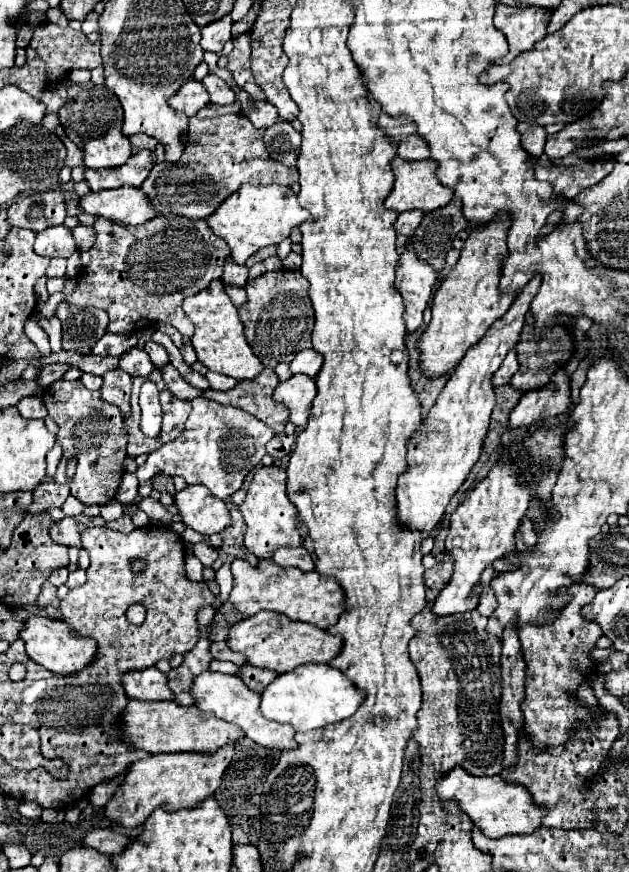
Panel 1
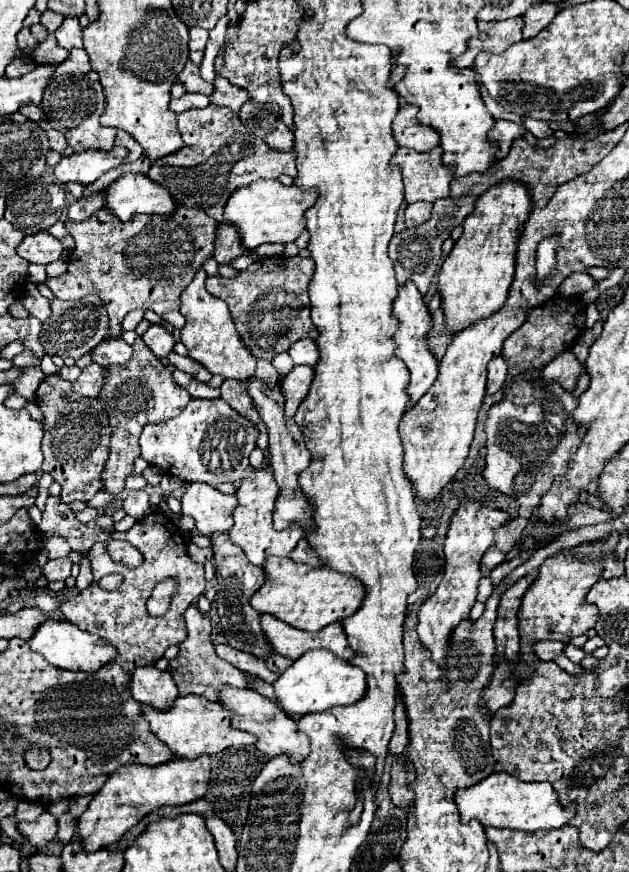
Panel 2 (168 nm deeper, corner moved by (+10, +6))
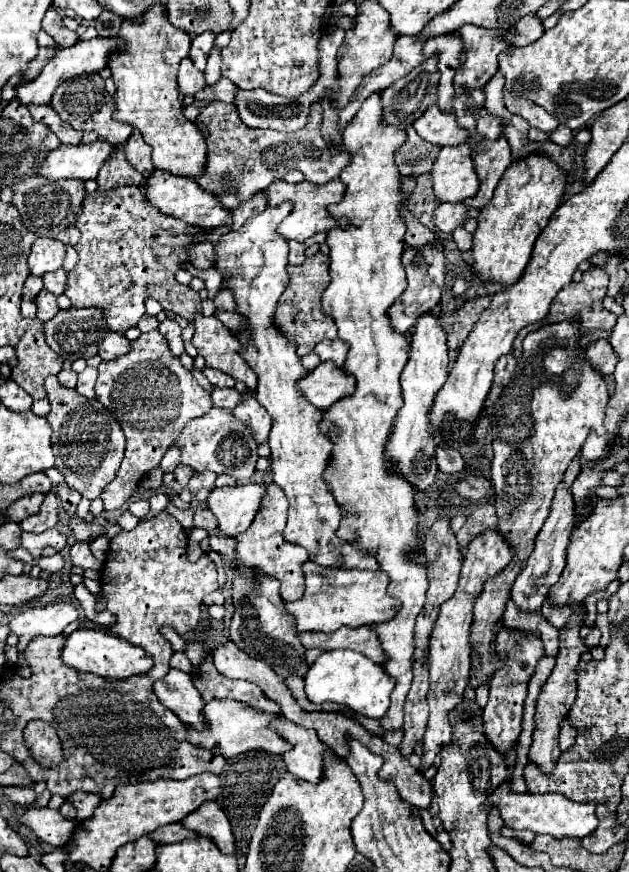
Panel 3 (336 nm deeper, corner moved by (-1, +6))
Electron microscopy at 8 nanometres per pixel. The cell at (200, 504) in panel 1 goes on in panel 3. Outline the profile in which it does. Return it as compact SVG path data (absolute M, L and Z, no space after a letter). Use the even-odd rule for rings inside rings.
M257 483L241 487L221 487L213 489L207 499L207 507L217 517L219 531L229 537L235 537L249 529L265 493L267 489Z

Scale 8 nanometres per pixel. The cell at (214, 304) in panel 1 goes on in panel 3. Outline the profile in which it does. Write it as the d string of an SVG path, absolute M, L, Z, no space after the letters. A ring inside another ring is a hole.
M195 317L193 345L205 359L207 367L219 369L231 375L235 381L243 381L249 389L255 389L255 373L243 361L239 353L239 341L217 317Z

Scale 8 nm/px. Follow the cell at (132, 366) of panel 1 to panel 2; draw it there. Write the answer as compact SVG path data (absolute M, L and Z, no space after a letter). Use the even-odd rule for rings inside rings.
M106 339L94 349L92 357L94 357L94 363L102 367L124 365L128 357L132 357L132 347L124 339Z

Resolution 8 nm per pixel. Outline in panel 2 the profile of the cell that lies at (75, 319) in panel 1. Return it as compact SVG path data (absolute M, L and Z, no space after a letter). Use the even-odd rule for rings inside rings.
M88 295L76 301L52 299L52 315L48 317L48 321L42 323L42 333L40 333L40 341L48 355L78 359L90 349L94 349L104 337L108 337L108 315L100 297Z

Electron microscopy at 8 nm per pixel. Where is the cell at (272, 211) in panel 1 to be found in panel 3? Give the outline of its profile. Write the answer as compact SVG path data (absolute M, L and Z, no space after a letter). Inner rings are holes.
M339 177L331 179L329 183L323 183L323 185L315 185L315 183L309 183L309 181L301 181L297 185L291 185L291 183L285 183L285 181L273 181L269 187L267 187L267 199L269 199L269 205L279 205L283 203L285 199L289 199L293 203L293 211L291 215L287 217L287 221L283 221L279 225L279 235L287 237L287 239L297 239L297 241L305 241L309 237L313 237L315 233L319 231L331 231L331 229L339 229L339 227L347 227L351 225L349 221L335 221L335 217L329 215L327 207L331 203L339 203L343 199L343 193L345 193L345 185Z

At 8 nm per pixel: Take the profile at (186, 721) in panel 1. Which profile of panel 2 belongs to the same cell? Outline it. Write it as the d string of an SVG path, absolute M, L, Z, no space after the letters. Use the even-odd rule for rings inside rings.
M196 695L178 697L178 701L172 703L172 707L166 711L152 709L152 705L142 705L142 713L150 725L150 731L156 737L160 737L160 741L164 741L164 745L168 745L168 749L172 749L174 755L186 759L196 759L198 755L204 753L214 755L218 751L224 751L226 747L252 745L256 741L254 735L230 727L230 715L218 703L212 703Z

